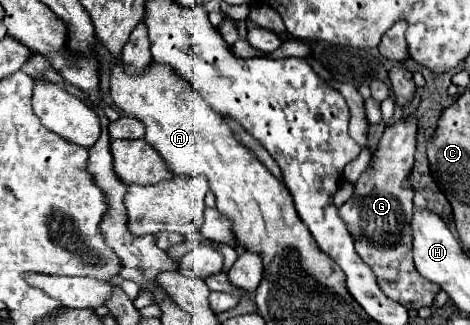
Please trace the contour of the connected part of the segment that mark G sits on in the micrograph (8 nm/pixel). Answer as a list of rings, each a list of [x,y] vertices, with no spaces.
[[[404,117],[400,123],[386,127],[374,157],[368,165],[368,173],[362,173],[354,183],[354,197],[346,201],[338,211],[344,219],[350,235],[354,237],[356,253],[372,267],[378,277],[380,289],[406,309],[430,307],[440,287],[422,277],[412,261],[412,197],[414,191],[404,187],[412,167],[416,151],[416,123]]]

